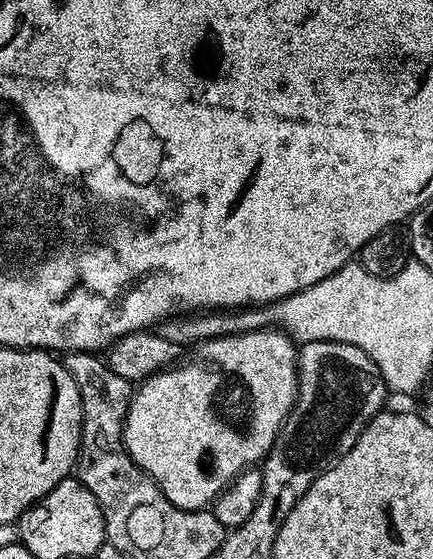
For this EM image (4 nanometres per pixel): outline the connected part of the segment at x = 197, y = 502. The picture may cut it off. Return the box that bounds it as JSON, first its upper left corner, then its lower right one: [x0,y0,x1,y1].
[124,329,298,510]

